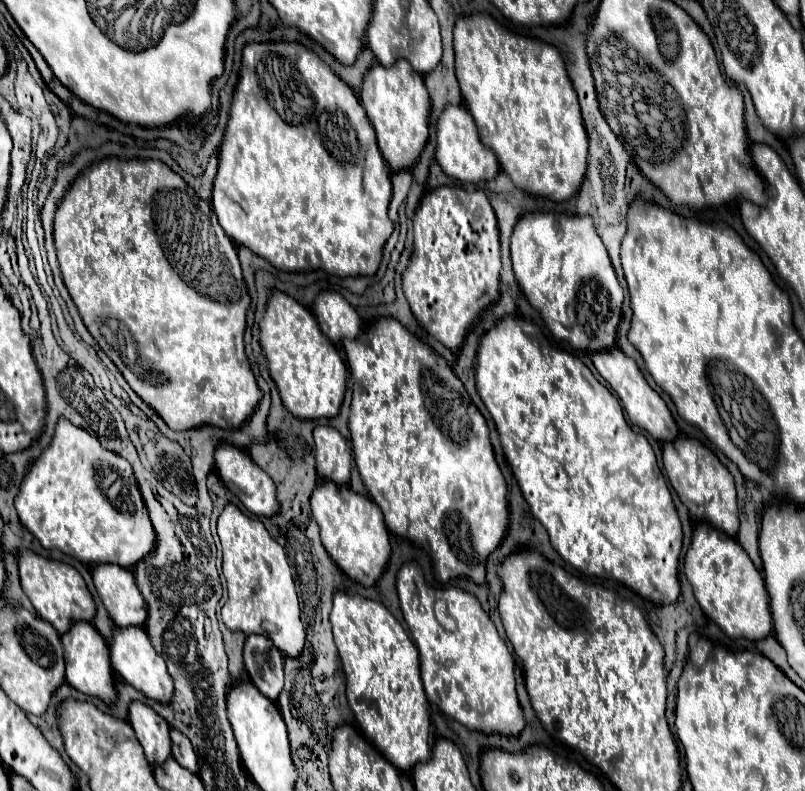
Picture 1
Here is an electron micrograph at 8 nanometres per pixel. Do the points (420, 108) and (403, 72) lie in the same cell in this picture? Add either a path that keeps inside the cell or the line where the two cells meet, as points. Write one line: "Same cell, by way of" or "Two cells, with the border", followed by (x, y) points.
Same cell, by way of (418, 95)

